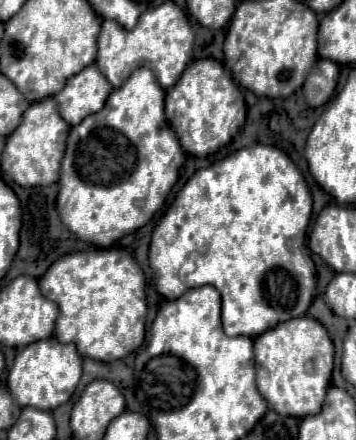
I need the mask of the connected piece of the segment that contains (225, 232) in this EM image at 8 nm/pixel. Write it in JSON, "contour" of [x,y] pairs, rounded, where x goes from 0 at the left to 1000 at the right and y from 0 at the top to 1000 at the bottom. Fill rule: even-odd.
{"contour":[[[711,327],[694,336],[666,341],[660,350],[626,359],[621,368],[604,368],[581,382],[553,386],[531,414],[503,432],[503,441],[492,445],[486,464],[475,468],[475,477],[463,482],[458,500],[435,514],[441,518],[441,536],[424,536],[424,564],[419,564],[419,600],[441,627],[441,664],[452,673],[463,673],[466,682],[497,682],[508,668],[520,668],[531,655],[548,650],[570,650],[570,645],[598,645],[626,682],[626,750],[638,764],[728,764],[733,755],[750,755],[756,745],[772,745],[784,732],[851,718],[885,675],[888,620],[885,600],[874,591],[874,575],[860,552],[862,514],[874,500],[874,441],[868,427],[857,418],[851,395],[840,391],[840,382],[823,373],[823,364],[784,336],[772,332],[744,332],[744,327]]]}

